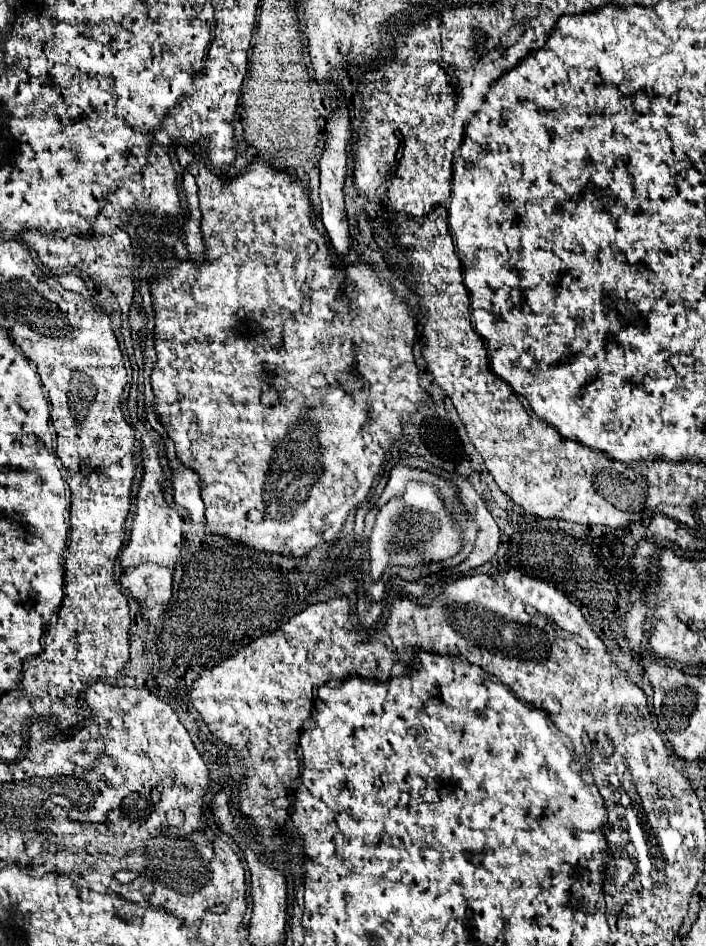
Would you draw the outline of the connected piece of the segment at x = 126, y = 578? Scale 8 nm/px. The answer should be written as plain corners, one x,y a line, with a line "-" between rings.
145,564
137,566
137,570
129,570
129,574
123,574
119,582
141,606
141,616
153,622
169,604
173,572
153,564

